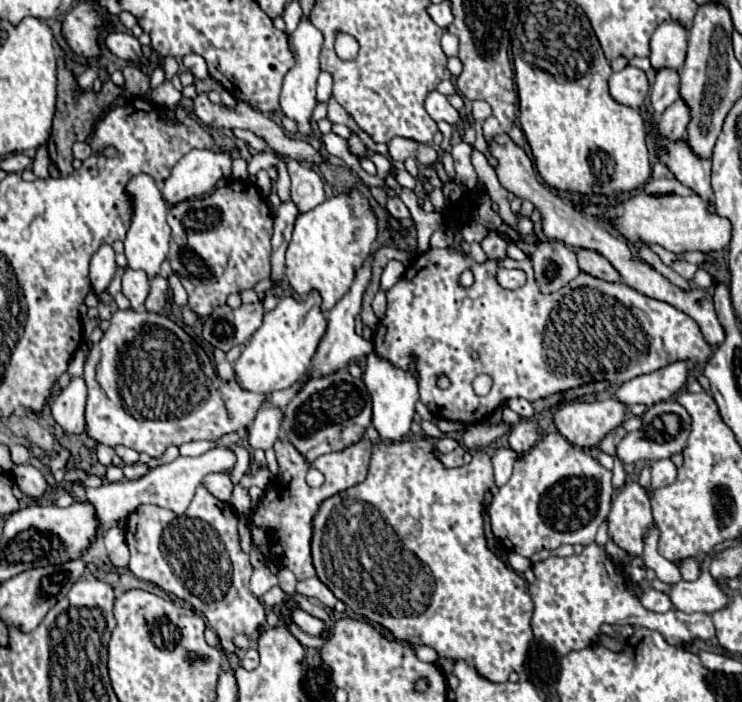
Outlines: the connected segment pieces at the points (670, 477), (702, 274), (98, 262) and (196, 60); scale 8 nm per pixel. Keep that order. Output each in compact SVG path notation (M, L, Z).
M671 459L653 461L651 467L653 467L653 483L651 483L653 489L667 487L667 485L671 485L677 479L677 467L673 465Z
M699 267L697 273L695 273L695 277L693 277L693 283L695 283L697 287L701 287L701 289L709 289L709 287L715 285L715 279L713 279L703 267Z
M103 245L91 259L91 267L89 267L89 279L91 279L91 287L95 291L95 297L99 299L99 295L103 291L107 291L111 279L115 277L117 271L116 253L111 245Z
M195 53L185 55L185 57L183 57L183 65L185 65L197 79L207 79L207 77L209 77L209 73L207 73L207 63L205 63L205 59L203 59L201 55L195 55Z

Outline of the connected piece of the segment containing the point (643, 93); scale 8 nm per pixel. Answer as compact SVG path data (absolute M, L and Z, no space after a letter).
M627 65L623 71L617 71L609 77L609 91L617 103L639 109L647 97L649 81L641 69Z

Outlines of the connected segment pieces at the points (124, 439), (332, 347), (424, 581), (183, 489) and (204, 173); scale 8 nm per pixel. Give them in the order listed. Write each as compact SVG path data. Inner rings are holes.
M117 309L111 317L111 327L105 331L103 339L91 347L89 359L85 361L85 381L89 387L87 397L87 433L103 445L125 445L135 449L137 453L147 453L149 457L159 457L165 453L169 445L181 447L187 441L209 439L215 441L225 433L245 431L259 407L265 403L267 395L253 397L255 405L247 411L247 417L233 419L223 395L221 395L221 377L215 373L209 357L201 347L193 343L193 339L169 317L159 313L137 313L133 309ZM181 373L187 373L181 377Z
M369 253L369 257L363 261L363 265L355 271L351 289L337 301L337 305L331 311L327 311L327 321L329 321L327 335L323 337L323 343L319 343L319 351L315 353L315 359L311 363L311 369L309 369L311 377L327 375L327 371L337 371L339 367L347 367L355 355L369 355L373 351L373 345L355 333L355 317L361 311L361 299L363 299L363 293L371 279L371 263L373 263L371 257L373 257L373 253Z
M417 437L409 441L395 441L395 443L377 443L373 445L371 451L371 463L367 469L367 479L363 483L357 483L341 493L335 493L327 497L321 505L319 511L313 519L313 537L311 537L311 557L313 557L313 567L317 571L317 577L321 583L325 583L333 595L343 601L355 615L361 615L373 623L383 625L385 629L391 631L391 635L397 641L407 641L411 645L427 645L437 651L439 657L445 657L449 661L467 661L469 665L475 667L475 671L493 681L493 683L505 683L513 671L521 673L523 663L533 639L531 631L531 611L533 603L527 593L527 583L511 569L507 569L495 553L487 549L487 539L483 531L483 497L489 487L495 485L495 475L493 475L493 463L491 457L485 451L475 451L473 459L469 465L461 465L455 469L445 467L433 453L433 441L427 437Z
M211 449L199 457L183 457L181 455L173 463L155 467L147 475L143 475L141 479L135 479L135 481L125 479L125 481L117 481L117 483L103 483L99 489L85 487L85 495L95 505L95 511L99 515L99 523L103 523L103 527L109 523L115 523L117 519L125 519L129 513L133 513L143 503L159 505L159 507L171 509L177 515L181 515L189 507L193 493L205 475L221 473L223 469L233 469L233 467L235 467L235 453L233 451Z
M191 149L183 155L171 175L165 179L163 197L169 205L177 205L189 197L209 193L221 177L231 177L231 153L227 149Z

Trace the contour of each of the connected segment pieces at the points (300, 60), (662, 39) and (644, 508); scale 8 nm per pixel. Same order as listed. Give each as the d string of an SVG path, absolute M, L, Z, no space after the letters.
M303 15L297 29L289 35L289 49L295 57L295 65L287 71L285 79L283 79L283 89L281 89L281 109L287 117L295 119L299 123L299 131L303 135L311 135L313 127L311 127L311 113L317 105L315 99L315 83L319 77L319 51L323 45L323 33Z
M661 23L651 37L651 65L655 71L683 67L687 51L687 31L679 23Z
M627 481L627 485L621 491L617 491L607 519L609 535L613 537L613 541L621 549L641 557L643 535L653 523L653 515L651 503L637 481Z

